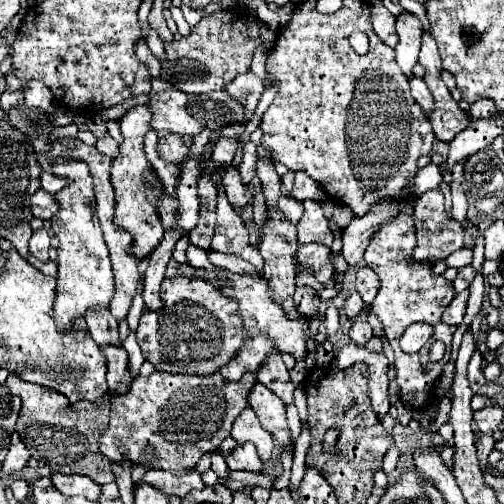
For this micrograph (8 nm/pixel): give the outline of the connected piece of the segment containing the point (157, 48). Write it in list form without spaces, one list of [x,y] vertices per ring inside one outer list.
[[[148,30],[148,34],[146,34],[146,44],[148,44],[148,48],[152,50],[152,54],[158,58],[158,60],[162,60],[164,58],[164,42],[160,40],[160,36],[156,34],[156,30]]]

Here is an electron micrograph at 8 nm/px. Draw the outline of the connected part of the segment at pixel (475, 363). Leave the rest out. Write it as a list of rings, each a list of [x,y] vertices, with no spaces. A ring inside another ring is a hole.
[[[476,350],[476,352],[472,354],[470,362],[468,362],[468,384],[470,384],[470,388],[474,390],[474,394],[476,394],[476,390],[480,390],[480,386],[486,384],[486,378],[484,378],[482,368],[480,368],[482,360],[484,360],[484,356]]]

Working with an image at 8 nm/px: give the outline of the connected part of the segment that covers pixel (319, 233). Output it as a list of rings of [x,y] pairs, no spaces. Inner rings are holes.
[[[304,200],[304,216],[298,222],[298,244],[308,242],[318,242],[328,248],[334,242],[334,234],[330,232],[322,206],[314,200]]]

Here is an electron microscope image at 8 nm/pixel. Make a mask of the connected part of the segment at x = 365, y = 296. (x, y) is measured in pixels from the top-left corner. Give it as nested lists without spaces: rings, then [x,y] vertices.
[[[360,268],[356,272],[354,286],[356,286],[356,292],[362,296],[362,300],[366,304],[372,304],[372,300],[378,294],[378,288],[380,288],[380,278],[372,268]]]

